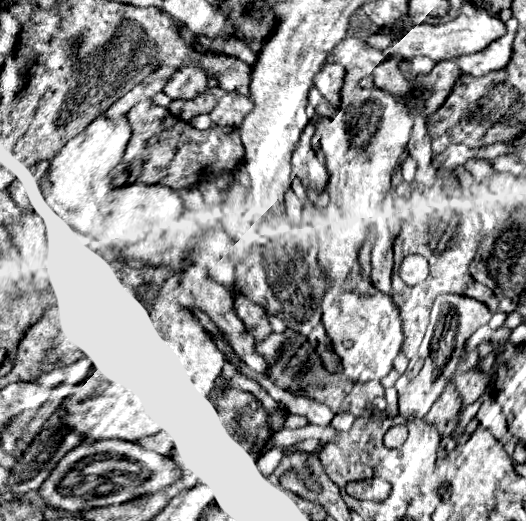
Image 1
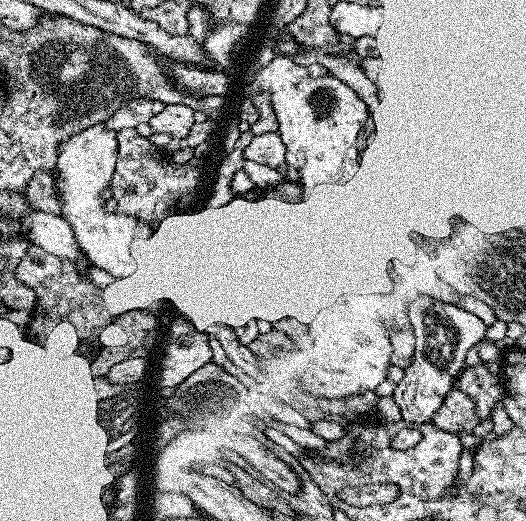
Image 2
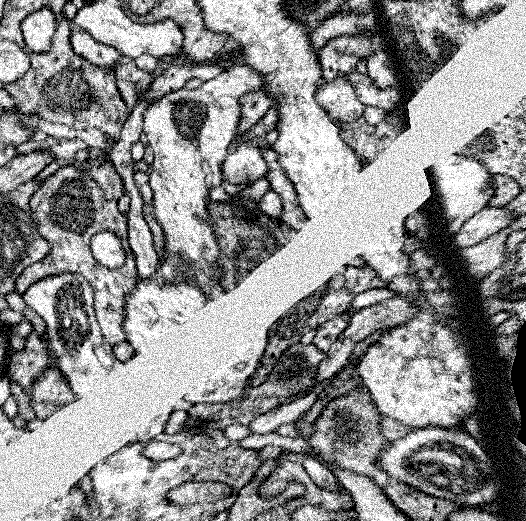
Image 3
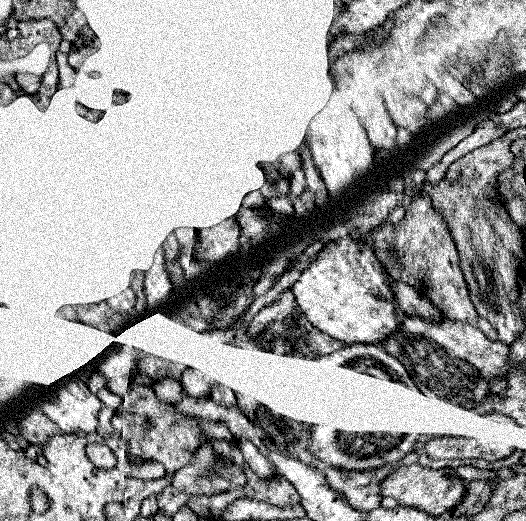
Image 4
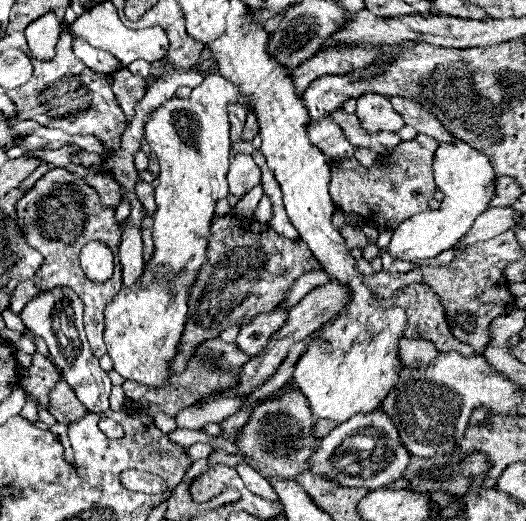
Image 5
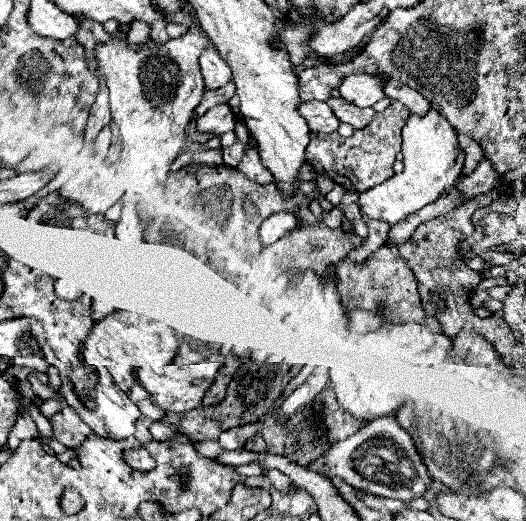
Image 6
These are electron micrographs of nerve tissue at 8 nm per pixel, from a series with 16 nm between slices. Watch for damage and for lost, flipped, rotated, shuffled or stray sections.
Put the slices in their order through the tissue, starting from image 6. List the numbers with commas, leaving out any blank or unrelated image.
6, 4, 1, 3, 5, 2

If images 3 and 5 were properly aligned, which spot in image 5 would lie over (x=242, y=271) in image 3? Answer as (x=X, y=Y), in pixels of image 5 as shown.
(x=213, y=279)

